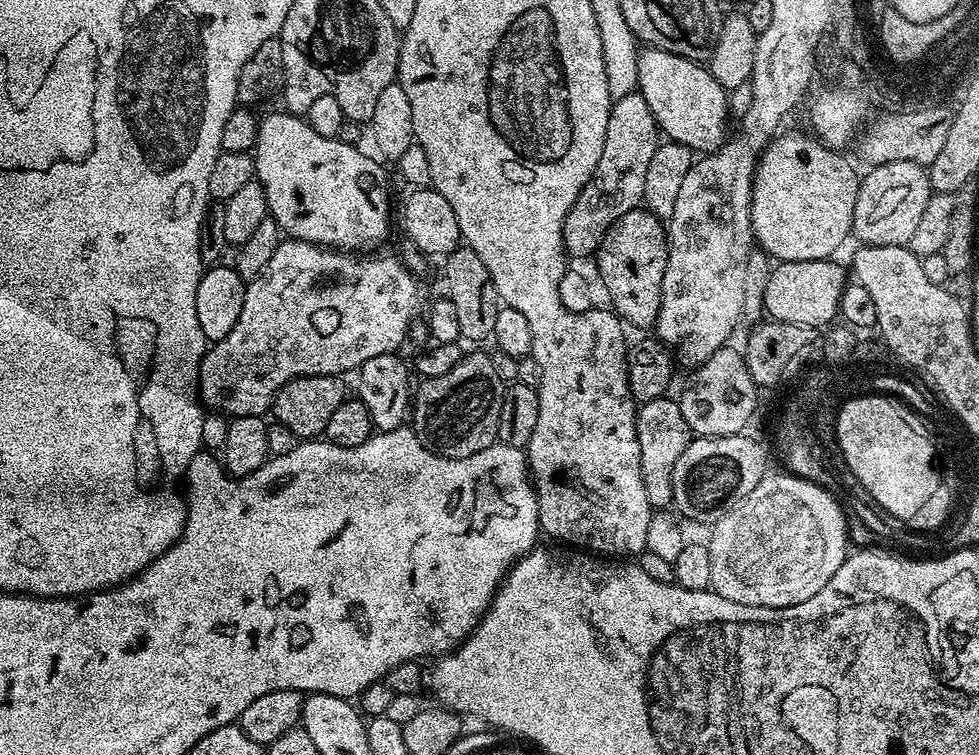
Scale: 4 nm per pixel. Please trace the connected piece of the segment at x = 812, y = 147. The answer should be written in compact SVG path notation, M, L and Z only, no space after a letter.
M788 132L777 135L772 143L760 153L756 162L756 170L752 177L752 238L757 249L760 249L769 258L776 262L806 262L807 260L827 260L837 255L836 251L844 244L844 239L852 236L852 223L854 222L854 202L858 202L858 190L862 179L861 173L856 173L856 168L844 157L843 151L828 148L824 141L815 135L803 136L800 132Z

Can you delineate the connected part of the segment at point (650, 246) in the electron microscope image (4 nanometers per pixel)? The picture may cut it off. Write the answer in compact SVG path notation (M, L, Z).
M644 206L622 214L622 218L618 218L618 222L614 222L610 230L606 230L600 248L596 251L594 263L600 271L600 280L604 283L609 298L612 299L611 311L615 312L625 325L633 324L636 328L648 329L655 325L662 302L662 274L666 274L667 257L668 238L665 221L660 220Z

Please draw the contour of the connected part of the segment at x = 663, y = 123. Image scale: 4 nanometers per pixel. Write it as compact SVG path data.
M641 47L637 55L639 94L646 98L650 114L654 114L656 126L669 141L676 141L691 148L693 153L707 154L723 146L728 132L728 92L717 82L703 63L678 54L670 54L661 48Z

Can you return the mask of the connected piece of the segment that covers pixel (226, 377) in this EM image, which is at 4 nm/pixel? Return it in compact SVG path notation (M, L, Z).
M285 239L274 250L274 258L258 278L247 281L242 298L242 314L238 314L238 322L234 322L234 330L226 334L226 338L215 341L205 351L204 360L200 363L200 399L209 409L234 416L264 416L271 409L272 400L286 382L299 376L340 376L351 370L359 369L370 358L378 358L378 354L396 352L399 344L405 342L409 329L417 319L416 311L420 308L420 284L408 273L408 268L396 256L376 256L380 254L349 254L343 250L333 250L318 244L308 244L304 240Z

